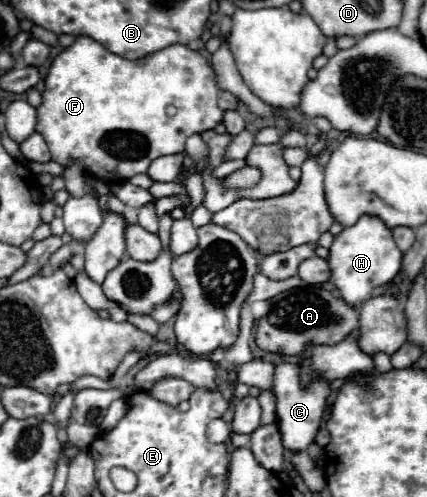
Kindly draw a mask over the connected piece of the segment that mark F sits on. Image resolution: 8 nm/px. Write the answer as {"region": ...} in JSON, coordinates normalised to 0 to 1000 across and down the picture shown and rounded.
{"region":[[[187,70],[122,123],[98,195],[103,203],[89,215],[84,264],[112,288],[122,324],[155,332],[159,324],[178,320],[201,340],[201,352],[248,368],[342,348],[347,332],[379,312],[426,308],[431,284],[445,272],[473,268],[478,260],[501,260],[525,231],[525,223],[511,219],[515,175],[506,171],[496,131],[473,107],[422,87],[304,123],[258,107],[215,74]]]}

